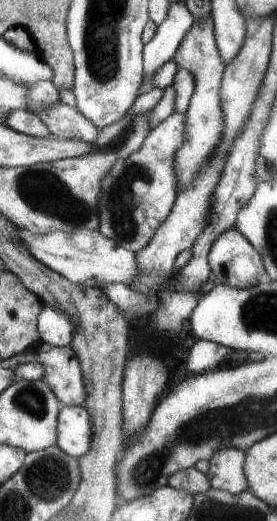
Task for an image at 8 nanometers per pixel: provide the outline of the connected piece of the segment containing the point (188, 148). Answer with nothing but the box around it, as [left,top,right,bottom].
[171,20,225,194]

